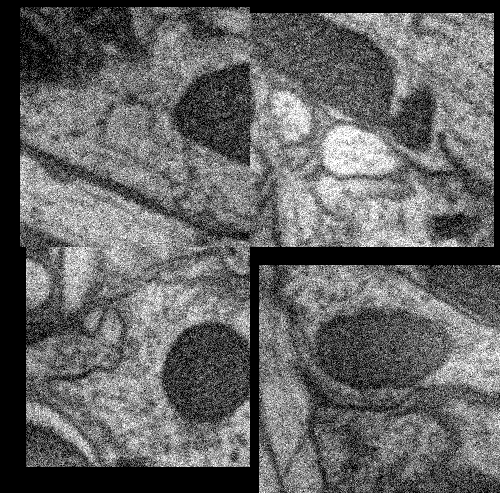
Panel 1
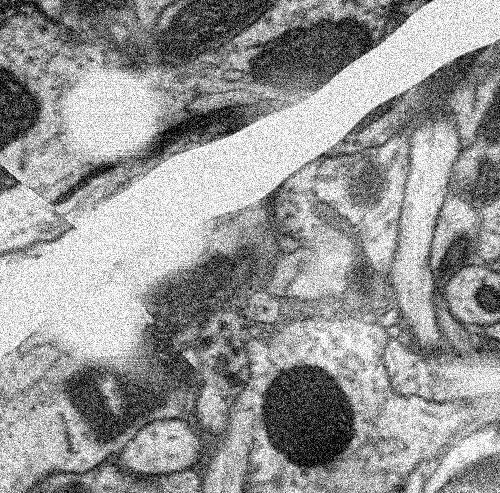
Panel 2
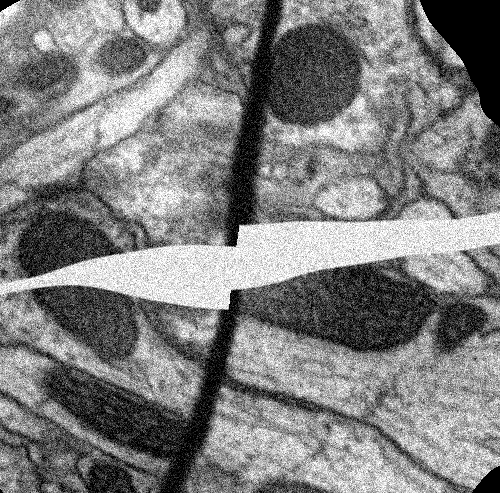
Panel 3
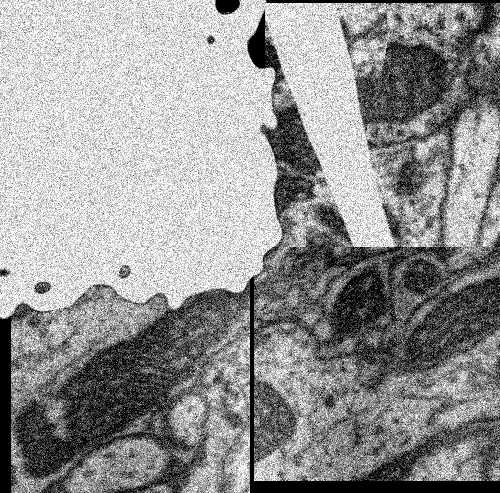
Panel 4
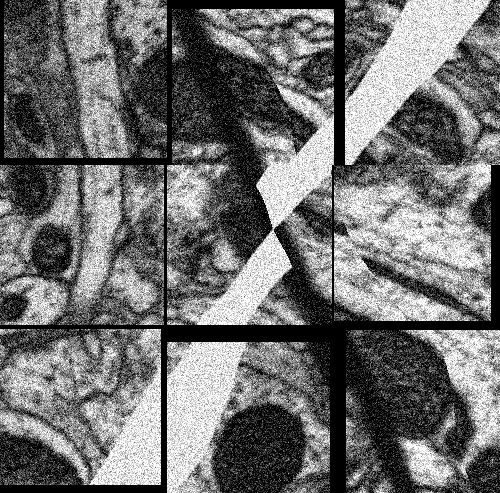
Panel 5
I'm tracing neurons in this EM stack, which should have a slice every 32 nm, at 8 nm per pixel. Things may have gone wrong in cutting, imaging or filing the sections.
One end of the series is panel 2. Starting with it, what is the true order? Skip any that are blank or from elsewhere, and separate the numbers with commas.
2, 4, 1, 3, 5

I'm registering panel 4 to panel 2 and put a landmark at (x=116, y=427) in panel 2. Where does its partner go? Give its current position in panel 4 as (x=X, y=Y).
(x=60, y=455)

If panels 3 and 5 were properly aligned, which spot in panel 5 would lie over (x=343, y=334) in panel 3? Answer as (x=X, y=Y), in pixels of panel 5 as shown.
(x=399, y=343)

